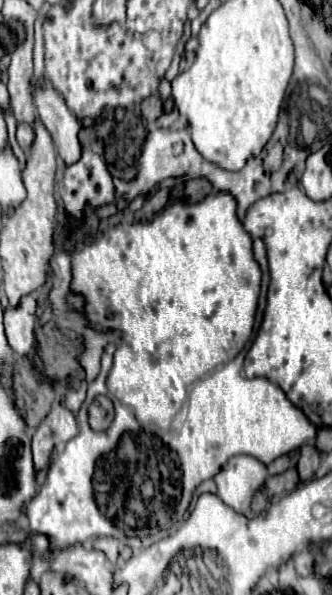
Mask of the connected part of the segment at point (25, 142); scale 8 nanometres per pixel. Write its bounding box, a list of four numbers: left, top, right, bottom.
[17,124,35,152]

